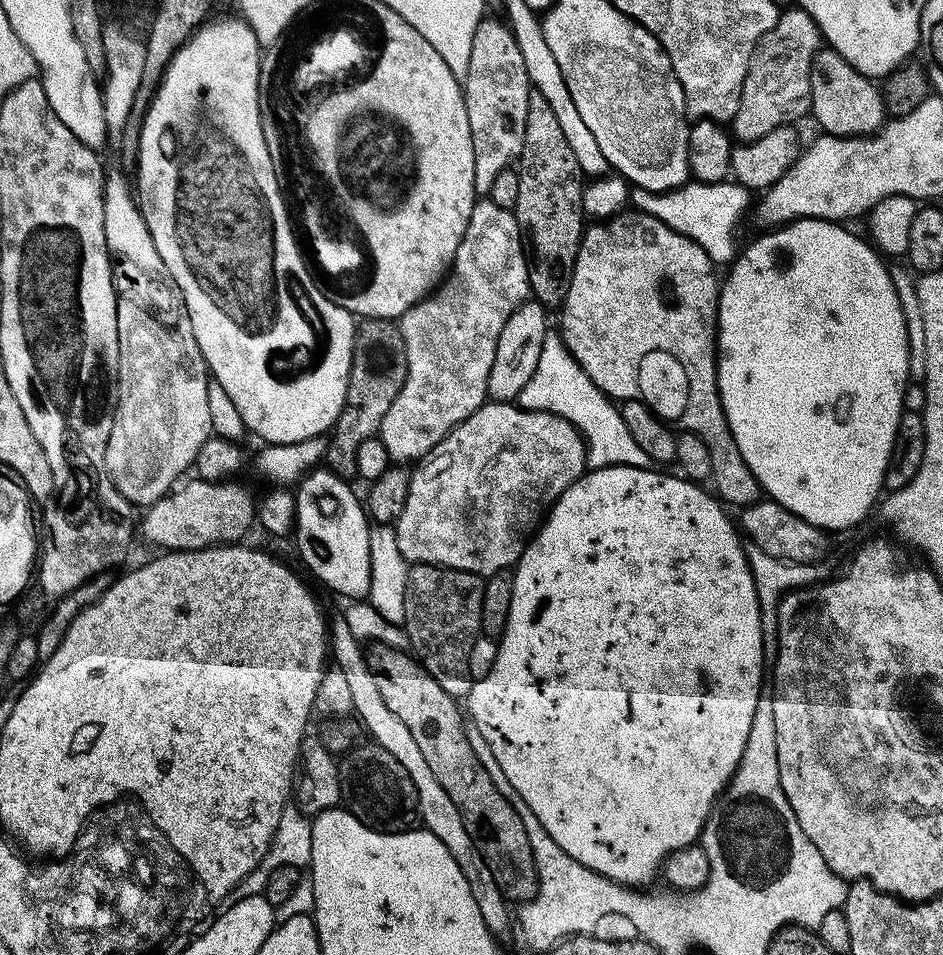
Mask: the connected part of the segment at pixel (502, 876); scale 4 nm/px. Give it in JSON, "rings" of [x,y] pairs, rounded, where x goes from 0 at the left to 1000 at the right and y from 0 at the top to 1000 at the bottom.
{"rings":[[[410,676],[396,679],[399,680],[391,682],[389,689],[401,714],[401,724],[405,726],[409,739],[414,739],[414,743],[431,759],[431,764],[439,769],[439,777],[448,784],[452,798],[456,798],[456,806],[460,815],[464,815],[469,827],[481,836],[481,844],[486,844],[494,861],[494,869],[498,869],[498,877],[503,877],[511,898],[520,907],[520,915],[524,915],[524,924],[528,924],[534,941],[540,945],[566,941],[573,924],[558,865],[554,865],[554,857],[549,857],[545,844],[541,844],[536,826],[528,820],[527,814],[522,814],[516,802],[509,797],[492,763],[494,750],[489,738],[488,741],[484,738],[487,737],[485,730],[473,727],[473,723],[460,714],[456,705],[450,703],[445,692],[432,682]]]}

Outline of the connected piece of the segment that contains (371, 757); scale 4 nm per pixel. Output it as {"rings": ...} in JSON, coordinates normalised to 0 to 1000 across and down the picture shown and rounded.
{"rings":[[[389,778],[370,783],[364,788],[365,797],[359,797],[364,845],[398,871],[438,870],[446,862],[445,837],[439,819],[435,819],[435,810],[431,810],[431,802],[404,779]]]}

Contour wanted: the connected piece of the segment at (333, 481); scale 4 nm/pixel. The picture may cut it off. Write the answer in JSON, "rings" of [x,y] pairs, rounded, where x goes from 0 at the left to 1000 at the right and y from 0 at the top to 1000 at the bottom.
{"rings":[[[339,488],[317,504],[313,512],[314,549],[312,564],[318,577],[318,586],[349,616],[364,626],[386,626],[392,618],[392,541],[387,529],[373,516],[364,498],[356,498],[347,489]]]}

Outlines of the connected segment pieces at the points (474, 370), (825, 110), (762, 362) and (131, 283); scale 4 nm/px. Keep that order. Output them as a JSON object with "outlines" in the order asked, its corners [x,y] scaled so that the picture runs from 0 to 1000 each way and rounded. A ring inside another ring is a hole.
{"outlines":[[[[516,207],[506,208],[473,292],[423,332],[424,349],[431,358],[433,391],[422,417],[418,417],[418,425],[414,425],[409,438],[405,438],[401,453],[411,472],[413,483],[433,488],[449,482],[460,467],[464,467],[464,463],[472,461],[476,452],[498,438],[498,434],[519,418],[517,397],[520,383],[524,383],[524,366],[528,366],[528,350],[532,350],[537,333],[541,333],[541,329],[561,313],[560,282],[549,232],[544,223],[532,216],[524,216],[524,212]]],[[[877,48],[861,60],[859,69],[860,125],[871,130],[880,142],[923,142],[933,137],[940,129],[937,102],[922,81],[913,77],[897,61]]],[[[841,230],[839,235],[820,238],[811,247],[806,247],[793,261],[786,263],[784,267],[775,273],[774,280],[771,282],[772,290],[767,290],[764,297],[764,318],[759,323],[759,395],[761,396],[761,404],[764,405],[764,420],[768,426],[770,434],[770,442],[774,446],[774,450],[778,454],[778,463],[783,463],[783,471],[787,471],[787,480],[791,480],[791,488],[795,488],[795,492],[800,496],[800,501],[804,501],[807,512],[818,523],[825,525],[834,534],[838,534],[842,538],[846,538],[846,542],[850,542],[855,547],[859,547],[871,555],[877,555],[879,558],[885,559],[894,553],[903,553],[907,549],[912,549],[920,540],[920,535],[930,531],[931,525],[935,519],[935,512],[938,510],[938,498],[946,484],[946,468],[950,461],[950,451],[954,444],[954,436],[960,431],[958,425],[958,413],[965,399],[963,397],[963,347],[961,346],[961,333],[957,329],[957,320],[952,316],[952,308],[948,304],[948,295],[946,294],[946,286],[943,277],[935,271],[934,265],[919,250],[911,251],[903,243],[898,243],[896,236],[891,232],[880,230]]],[[[116,179],[110,185],[110,240],[112,258],[122,272],[119,287],[123,295],[127,351],[121,446],[117,450],[110,488],[115,491],[121,509],[133,521],[139,524],[141,529],[156,530],[178,518],[183,508],[192,502],[190,498],[207,487],[208,476],[226,455],[221,416],[223,391],[221,380],[210,366],[210,358],[204,349],[197,316],[180,283],[176,283],[176,274],[172,274],[172,269],[163,258],[163,249],[159,249],[159,241],[148,223],[148,215],[142,206],[142,197],[137,185],[135,188],[127,180]]]]}

